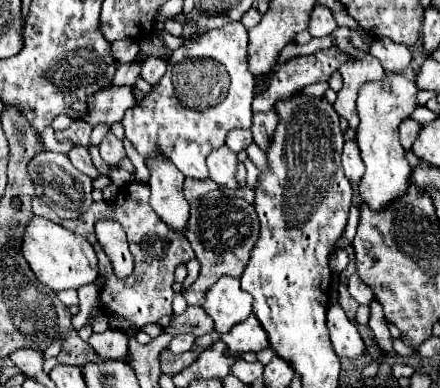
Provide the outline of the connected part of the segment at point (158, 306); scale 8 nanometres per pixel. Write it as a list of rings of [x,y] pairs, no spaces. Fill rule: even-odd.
[[[128,183],[124,185],[118,195],[108,203],[108,201],[100,201],[100,203],[92,203],[92,207],[78,219],[61,220],[48,206],[43,204],[40,197],[32,197],[32,211],[34,215],[44,217],[55,223],[64,225],[66,229],[84,235],[96,255],[98,255],[98,269],[100,269],[100,277],[106,279],[106,283],[102,285],[100,291],[100,307],[102,313],[112,313],[112,315],[120,315],[126,321],[130,321],[136,327],[144,327],[146,323],[156,323],[162,315],[172,315],[172,299],[174,299],[174,291],[172,291],[172,283],[174,283],[174,269],[180,263],[188,263],[194,257],[194,251],[188,243],[188,239],[184,239],[178,233],[170,233],[170,229],[166,229],[166,225],[162,225],[162,221],[158,221],[158,215],[150,209],[148,203],[148,195],[150,195],[150,187],[144,183]],[[102,217],[114,217],[116,221],[120,221],[120,225],[124,227],[126,235],[128,235],[128,245],[130,245],[130,253],[134,257],[134,273],[128,279],[116,279],[116,275],[110,269],[110,259],[106,257],[106,253],[102,251],[100,243],[96,241],[94,235],[94,223]]]

